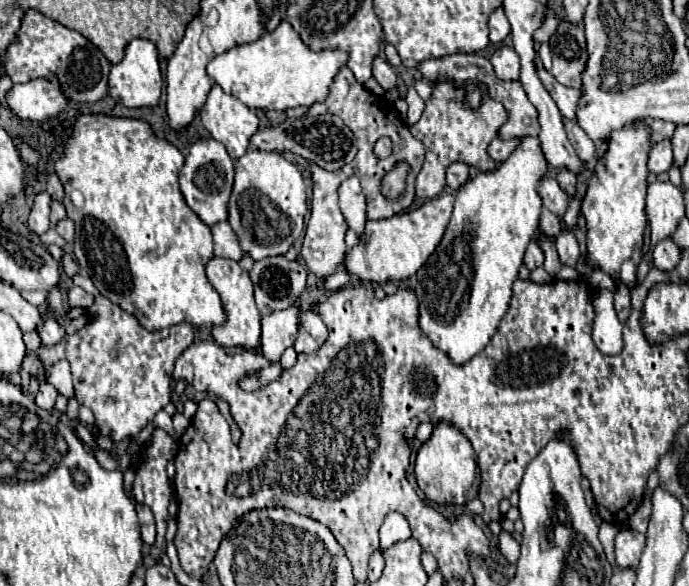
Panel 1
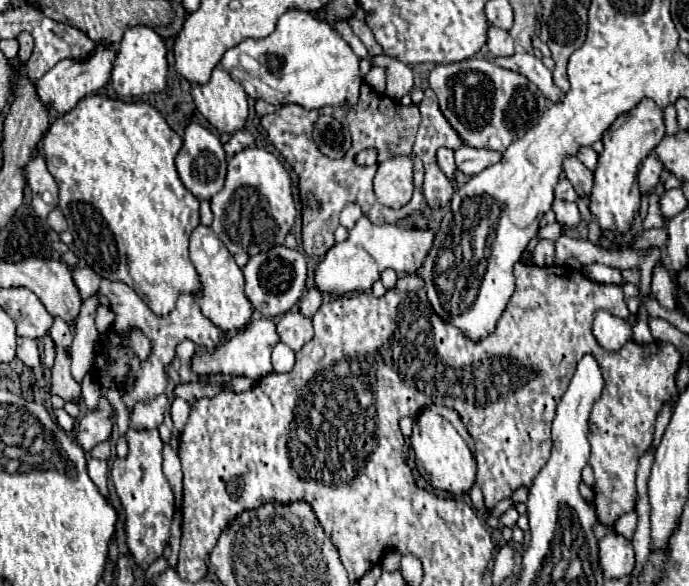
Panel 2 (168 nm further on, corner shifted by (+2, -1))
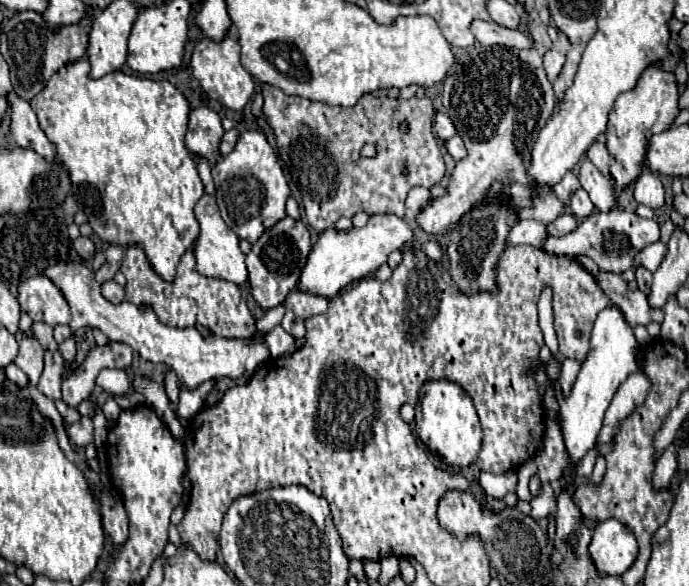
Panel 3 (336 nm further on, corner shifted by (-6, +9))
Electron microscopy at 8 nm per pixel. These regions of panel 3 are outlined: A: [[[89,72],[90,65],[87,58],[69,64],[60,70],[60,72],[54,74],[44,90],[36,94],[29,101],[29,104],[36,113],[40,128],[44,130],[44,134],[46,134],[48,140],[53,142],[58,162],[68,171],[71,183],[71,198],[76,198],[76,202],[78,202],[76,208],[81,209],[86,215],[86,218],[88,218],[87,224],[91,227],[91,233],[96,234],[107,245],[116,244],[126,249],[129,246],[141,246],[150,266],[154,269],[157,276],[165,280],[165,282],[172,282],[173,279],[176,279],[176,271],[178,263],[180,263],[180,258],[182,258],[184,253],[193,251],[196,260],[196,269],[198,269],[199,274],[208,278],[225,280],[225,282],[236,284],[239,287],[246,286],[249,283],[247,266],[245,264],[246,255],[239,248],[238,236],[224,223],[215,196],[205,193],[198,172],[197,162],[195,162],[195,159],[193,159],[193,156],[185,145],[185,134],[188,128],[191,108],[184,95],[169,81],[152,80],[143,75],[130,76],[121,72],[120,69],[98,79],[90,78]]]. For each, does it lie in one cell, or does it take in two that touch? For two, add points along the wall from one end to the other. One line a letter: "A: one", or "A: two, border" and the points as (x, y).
A: two, border (205, 193), (193, 208), (195, 220), (198, 223), (198, 232), (192, 245), (193, 250)

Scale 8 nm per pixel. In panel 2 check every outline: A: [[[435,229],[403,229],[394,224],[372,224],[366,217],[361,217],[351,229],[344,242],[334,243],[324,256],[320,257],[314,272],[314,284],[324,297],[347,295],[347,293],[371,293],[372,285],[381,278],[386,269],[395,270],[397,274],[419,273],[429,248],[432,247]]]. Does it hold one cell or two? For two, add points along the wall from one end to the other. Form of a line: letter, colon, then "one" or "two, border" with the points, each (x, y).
A: one

